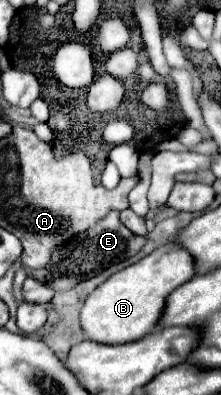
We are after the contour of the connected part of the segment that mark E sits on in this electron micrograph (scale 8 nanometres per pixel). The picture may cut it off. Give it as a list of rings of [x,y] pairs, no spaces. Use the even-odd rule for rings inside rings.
[[[108,212],[108,216],[100,218],[92,228],[88,228],[86,232],[78,234],[76,238],[68,240],[62,246],[56,246],[52,250],[52,258],[50,264],[46,268],[40,270],[32,270],[26,268],[26,274],[40,280],[42,284],[50,286],[54,292],[66,292],[70,288],[74,288],[78,282],[88,280],[92,276],[96,276],[98,272],[106,270],[108,266],[122,262],[126,258],[132,258],[134,254],[140,252],[140,248],[146,244],[144,236],[136,236],[132,234],[122,222],[120,222],[120,212]]]

